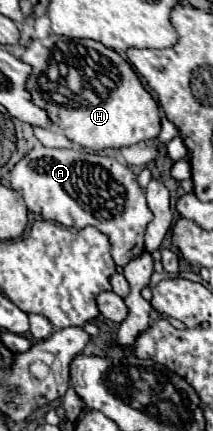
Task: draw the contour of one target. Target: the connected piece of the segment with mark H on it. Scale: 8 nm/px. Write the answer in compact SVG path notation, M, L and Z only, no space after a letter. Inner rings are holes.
M53 34L47 40L35 40L35 44L29 44L25 54L21 56L23 62L33 66L33 72L29 76L27 88L33 96L33 102L41 108L47 108L51 120L63 128L69 140L77 142L79 146L85 148L123 148L123 146L133 146L143 140L153 140L159 136L161 124L159 124L159 106L153 100L153 96L145 90L141 84L139 76L135 74L133 66L121 58L115 50L103 46L101 42L95 40L69 40L65 36ZM67 56L77 56L73 62L67 60ZM79 72L81 84L71 82L71 76Z

